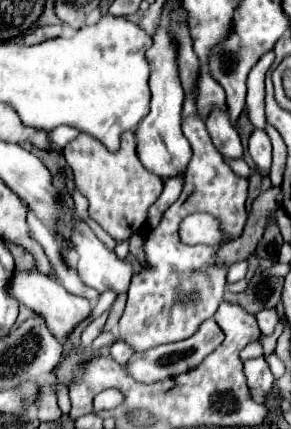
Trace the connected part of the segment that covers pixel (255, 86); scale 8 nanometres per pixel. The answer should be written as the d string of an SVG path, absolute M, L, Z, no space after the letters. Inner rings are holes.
M268 51L260 57L260 61L252 67L248 75L248 97L246 97L246 109L252 125L256 129L266 129L266 117L264 117L264 77L274 61L274 51Z

